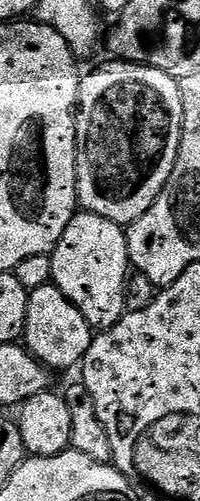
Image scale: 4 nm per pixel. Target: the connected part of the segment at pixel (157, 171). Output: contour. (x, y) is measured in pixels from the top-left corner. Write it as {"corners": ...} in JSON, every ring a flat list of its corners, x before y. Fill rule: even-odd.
{"corners":[[114,59,81,78,77,99,77,198,86,212,94,212,122,226,135,223,159,198,171,178,183,130,180,83,163,70]]}

